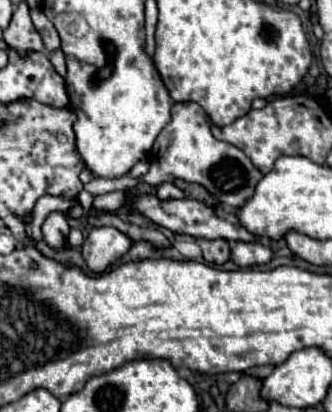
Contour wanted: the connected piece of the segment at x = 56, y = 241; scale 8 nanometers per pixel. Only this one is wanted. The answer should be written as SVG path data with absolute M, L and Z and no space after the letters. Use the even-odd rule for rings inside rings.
M50 212L48 218L42 224L44 240L52 248L62 248L68 232L70 232L70 226L68 226L68 218L66 218L64 212Z

